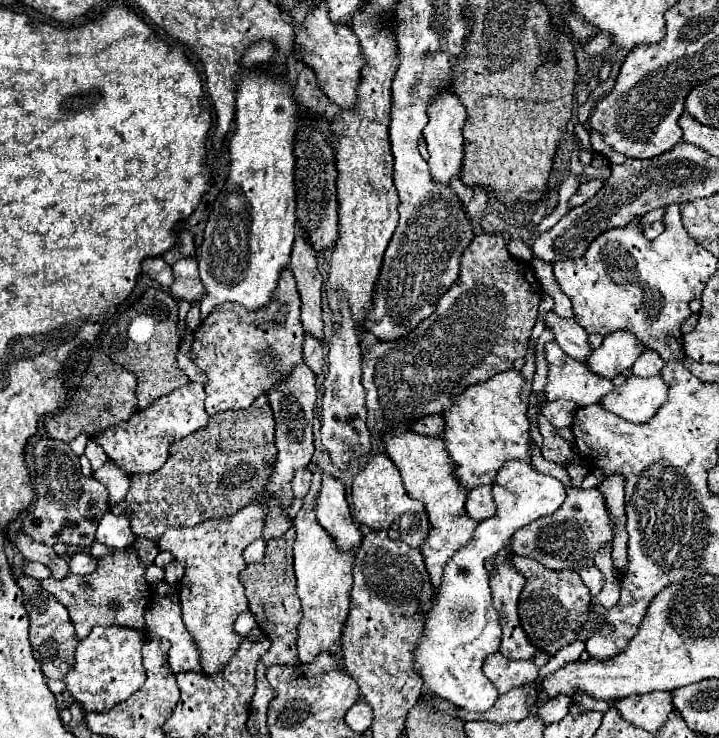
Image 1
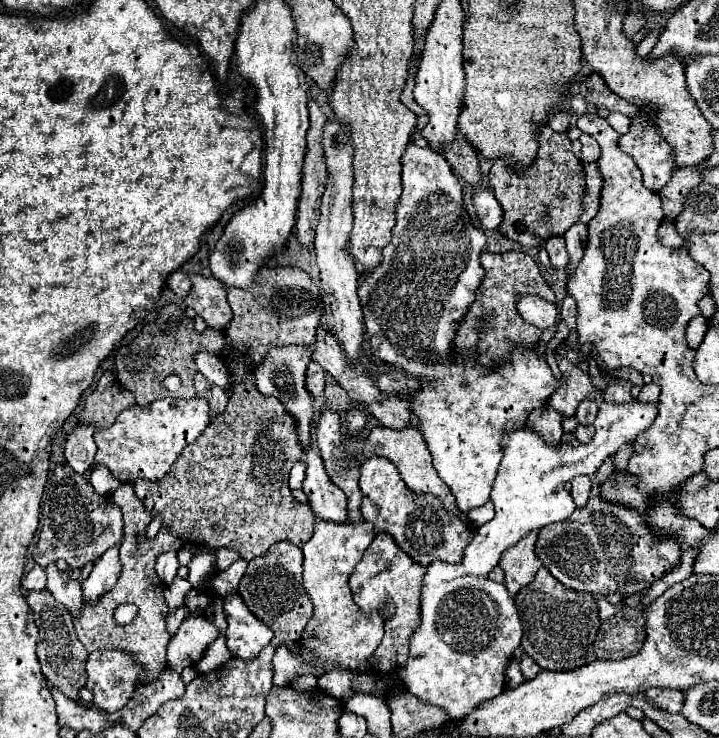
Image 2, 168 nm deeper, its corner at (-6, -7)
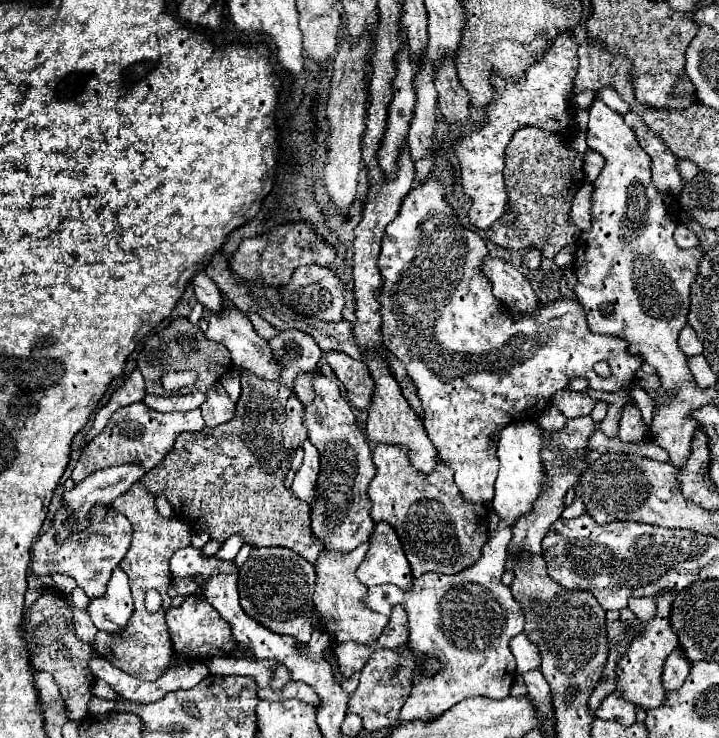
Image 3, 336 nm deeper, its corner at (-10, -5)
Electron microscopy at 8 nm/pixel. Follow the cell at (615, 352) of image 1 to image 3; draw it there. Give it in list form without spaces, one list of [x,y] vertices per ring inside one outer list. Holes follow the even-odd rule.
[[[626,403],[620,411],[620,439],[638,443],[646,435],[646,427],[642,423],[642,413],[636,403]]]

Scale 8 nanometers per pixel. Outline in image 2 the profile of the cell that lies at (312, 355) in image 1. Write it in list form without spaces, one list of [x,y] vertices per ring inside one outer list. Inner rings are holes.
[[[312,361],[306,373],[308,373],[308,375],[306,375],[306,387],[310,389],[312,397],[316,399],[316,397],[320,397],[322,391],[324,391],[324,369],[322,369],[318,363]]]

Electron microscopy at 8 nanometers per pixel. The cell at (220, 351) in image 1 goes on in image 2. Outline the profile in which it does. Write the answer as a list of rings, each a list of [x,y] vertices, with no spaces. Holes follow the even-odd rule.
[[[264,267],[254,279],[250,289],[230,287],[228,303],[234,319],[228,327],[226,349],[220,355],[224,361],[236,361],[234,383],[242,381],[248,371],[256,367],[268,353],[268,349],[288,343],[312,345],[316,341],[316,329],[324,315],[324,303],[318,287],[310,275],[300,267]]]

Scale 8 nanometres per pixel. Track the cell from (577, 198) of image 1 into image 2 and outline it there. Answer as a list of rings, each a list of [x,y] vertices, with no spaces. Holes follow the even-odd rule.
[[[548,125],[538,129],[538,153],[528,169],[516,169],[514,163],[496,159],[490,167],[490,185],[504,209],[498,233],[524,247],[538,247],[552,235],[562,237],[582,215],[582,195],[585,191],[582,166],[580,159],[572,153],[568,135],[556,133]]]

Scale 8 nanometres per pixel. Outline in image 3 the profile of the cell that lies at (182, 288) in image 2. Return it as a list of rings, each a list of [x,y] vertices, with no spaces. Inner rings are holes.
[[[202,271],[192,277],[192,287],[194,287],[196,299],[204,307],[208,307],[212,311],[220,311],[222,309],[222,297],[220,297],[218,285],[210,277],[206,277]]]

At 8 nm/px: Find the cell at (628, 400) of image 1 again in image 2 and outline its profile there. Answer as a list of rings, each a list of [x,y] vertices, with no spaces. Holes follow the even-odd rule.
[[[636,399],[626,405],[604,401],[594,421],[596,427],[594,439],[586,445],[576,445],[576,447],[570,443],[548,443],[530,427],[510,431],[502,437],[502,463],[498,467],[498,475],[492,487],[492,503],[496,509],[494,519],[478,527],[476,537],[466,547],[464,559],[460,563],[450,565],[444,561],[434,561],[426,569],[422,581],[422,595],[420,595],[420,625],[416,627],[414,637],[410,637],[408,661],[400,671],[400,679],[406,685],[408,693],[418,697],[422,703],[442,707],[452,719],[460,719],[468,715],[472,709],[476,709],[482,701],[494,699],[504,691],[506,687],[504,671],[512,659],[514,649],[520,645],[522,625],[514,607],[514,599],[510,597],[510,593],[502,583],[490,581],[488,573],[498,565],[500,555],[508,547],[518,543],[524,535],[528,535],[532,529],[542,529],[550,523],[568,519],[576,507],[570,492],[564,490],[564,483],[572,481],[576,475],[594,475],[608,455],[616,453],[624,443],[634,441],[638,433],[648,429],[656,413],[658,413],[656,405],[638,403]]]

